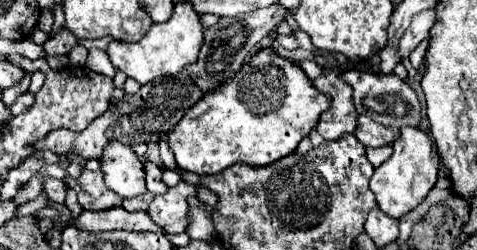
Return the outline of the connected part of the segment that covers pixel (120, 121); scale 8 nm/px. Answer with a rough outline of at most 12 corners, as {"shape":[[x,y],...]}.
{"shape":[[181,70],[125,94],[85,132],[51,132],[39,152],[101,156],[167,140],[203,92]]}

